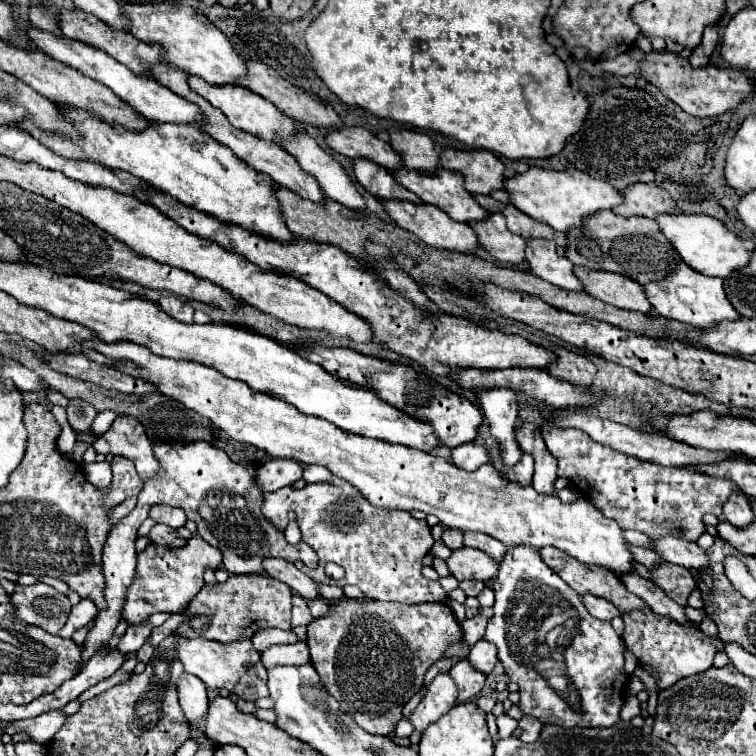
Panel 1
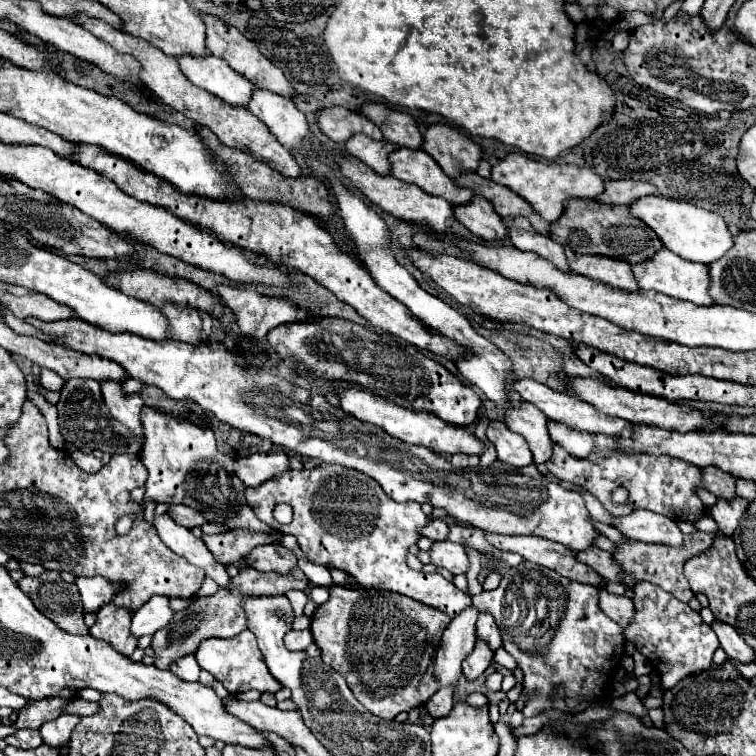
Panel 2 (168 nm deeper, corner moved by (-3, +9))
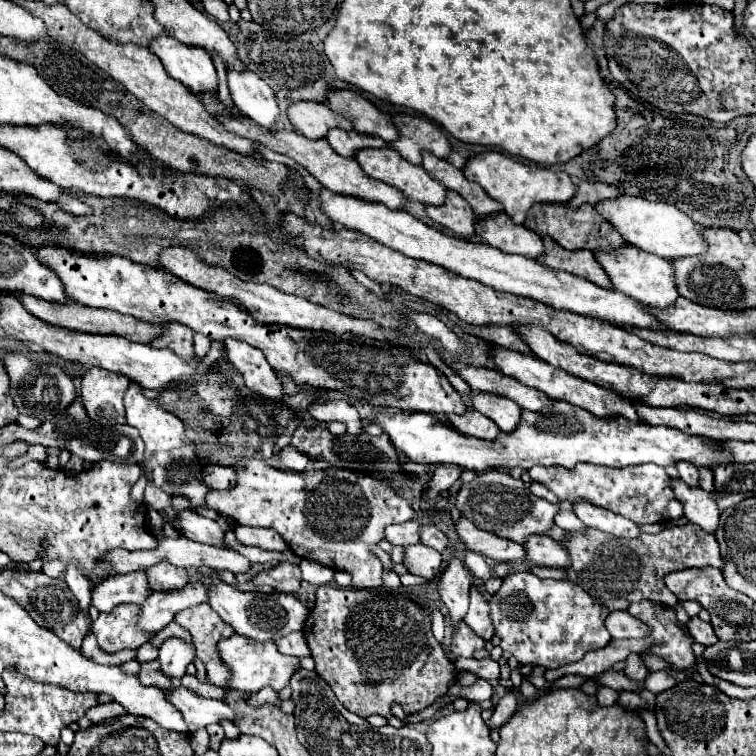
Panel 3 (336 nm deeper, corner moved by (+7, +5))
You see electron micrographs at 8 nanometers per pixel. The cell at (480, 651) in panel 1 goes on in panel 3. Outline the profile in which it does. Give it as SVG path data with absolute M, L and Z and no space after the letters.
M476 589L470 591L470 609L468 609L466 617L464 617L464 623L476 635L480 635L484 641L490 641L492 635L494 635L494 627L492 627L492 621L490 621L490 615L488 615L486 599Z

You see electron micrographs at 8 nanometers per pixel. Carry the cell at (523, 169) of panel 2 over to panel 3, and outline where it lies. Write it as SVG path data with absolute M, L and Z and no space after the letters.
M488 151L484 155L476 155L464 167L464 175L470 181L476 181L484 187L484 191L502 203L504 211L516 225L524 225L526 213L534 203L566 203L576 195L576 185L564 171L550 171L550 169L530 169L524 163L496 151Z

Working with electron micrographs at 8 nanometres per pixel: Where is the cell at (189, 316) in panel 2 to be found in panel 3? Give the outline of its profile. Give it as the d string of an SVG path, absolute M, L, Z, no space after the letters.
M164 323L162 325L162 333L150 345L156 345L158 349L170 347L180 357L184 357L188 361L192 357L192 353L194 353L192 335L194 335L192 329L188 329L188 327L180 325L180 323Z

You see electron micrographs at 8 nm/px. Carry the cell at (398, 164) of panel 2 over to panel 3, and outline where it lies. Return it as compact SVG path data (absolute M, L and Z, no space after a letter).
M390 147L360 149L356 153L356 161L362 165L362 169L364 169L366 175L370 175L374 179L380 179L380 181L384 181L388 185L396 185L400 191L404 191L408 197L412 197L412 201L420 201L424 205L442 205L444 199L446 199L448 191L444 189L444 185L440 185L438 181L434 181L432 177L428 177L428 173L422 167L404 161L404 157L400 157L400 153L396 153Z

